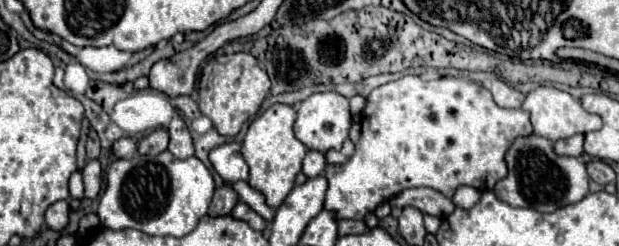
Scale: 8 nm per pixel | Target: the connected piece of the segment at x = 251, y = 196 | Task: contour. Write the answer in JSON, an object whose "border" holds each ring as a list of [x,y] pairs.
{"border":[[[234,182],[234,184],[232,184],[232,190],[236,190],[238,198],[240,198],[242,202],[246,202],[252,210],[256,210],[256,214],[260,214],[266,222],[272,222],[274,210],[264,202],[264,196],[262,196],[258,190],[250,188],[246,182]]]}

